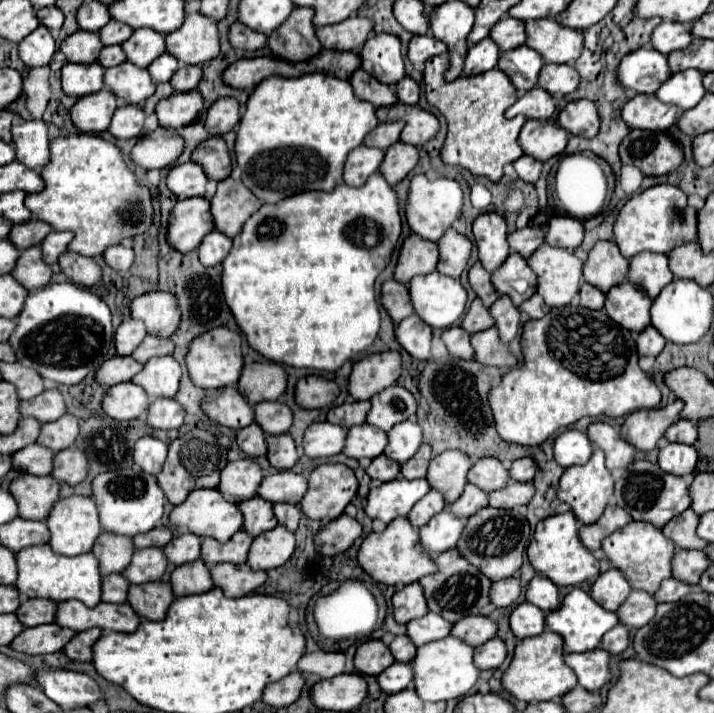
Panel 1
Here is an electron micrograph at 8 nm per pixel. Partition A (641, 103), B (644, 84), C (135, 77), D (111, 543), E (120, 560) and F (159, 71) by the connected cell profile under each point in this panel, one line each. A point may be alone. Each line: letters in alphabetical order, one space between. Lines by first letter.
A
B
C
D E
F

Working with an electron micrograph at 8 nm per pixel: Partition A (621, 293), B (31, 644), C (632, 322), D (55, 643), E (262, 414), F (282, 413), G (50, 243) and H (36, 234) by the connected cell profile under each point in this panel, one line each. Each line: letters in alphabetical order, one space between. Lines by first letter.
A C
B D
E F
G
H

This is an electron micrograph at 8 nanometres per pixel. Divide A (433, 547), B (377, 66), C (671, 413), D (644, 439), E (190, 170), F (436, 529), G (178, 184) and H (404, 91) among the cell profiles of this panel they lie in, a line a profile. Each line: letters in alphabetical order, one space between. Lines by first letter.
A F
B
C D
E G
H

